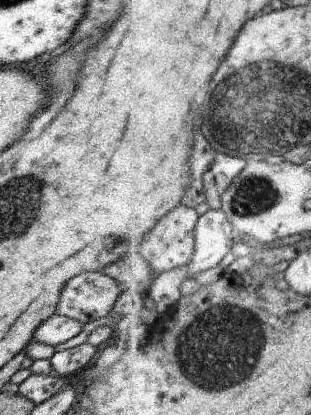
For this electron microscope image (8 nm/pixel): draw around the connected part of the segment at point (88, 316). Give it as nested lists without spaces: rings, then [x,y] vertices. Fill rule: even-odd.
[[[80,273],[72,277],[60,291],[60,299],[56,303],[55,314],[74,319],[80,324],[96,321],[102,317],[110,318],[110,312],[121,293],[120,287],[104,273]]]

